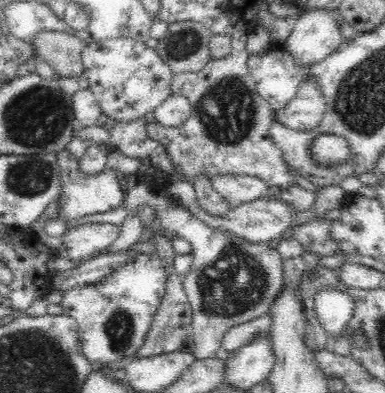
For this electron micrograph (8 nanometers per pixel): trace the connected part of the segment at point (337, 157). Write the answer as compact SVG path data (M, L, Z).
M318 134L310 146L308 153L314 165L341 165L353 155L349 142L337 134Z

